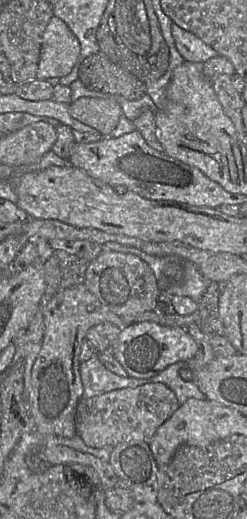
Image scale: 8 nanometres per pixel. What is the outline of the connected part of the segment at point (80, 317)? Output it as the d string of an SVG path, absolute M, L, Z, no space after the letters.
M85 284L66 288L44 299L41 311L45 330L31 372L30 410L37 432L69 438L76 434L75 411L84 392L79 357L86 333L91 327L103 322L112 323L121 329L129 325L104 306Z

